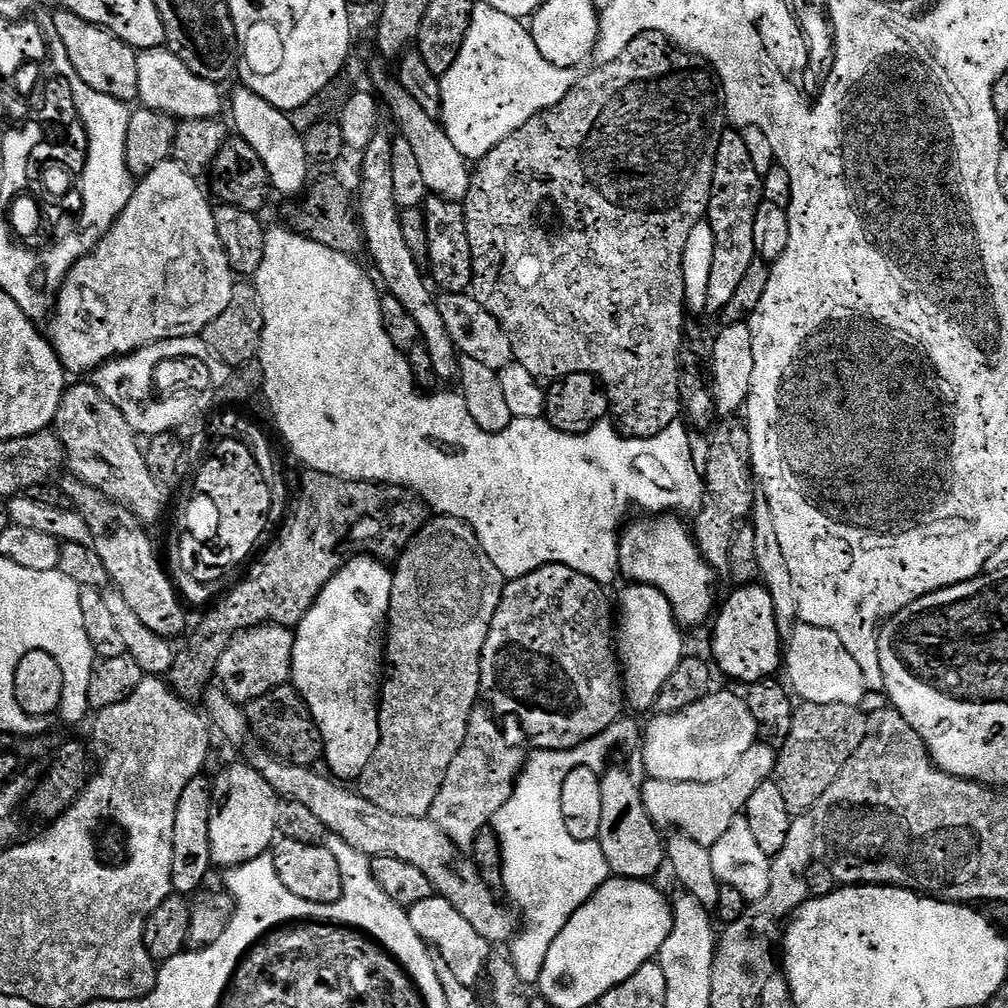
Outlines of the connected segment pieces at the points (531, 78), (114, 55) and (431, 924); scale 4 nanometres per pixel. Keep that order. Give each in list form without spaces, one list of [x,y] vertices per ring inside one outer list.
[[[478,2],[472,11],[470,30],[466,30],[466,42],[462,42],[462,50],[454,66],[450,66],[450,70],[446,70],[446,74],[440,77],[442,106],[438,119],[450,142],[454,142],[454,150],[458,150],[458,154],[462,154],[465,160],[478,162],[483,156],[490,154],[490,150],[494,150],[498,142],[514,134],[514,130],[526,126],[530,118],[558,106],[558,102],[562,102],[562,98],[570,94],[577,79],[577,69],[559,68],[546,62],[546,58],[538,54],[538,46],[534,46],[529,25],[524,20],[515,20],[510,18],[510,14],[494,10],[494,6]]]
[[[57,11],[54,15],[54,27],[58,29],[58,38],[66,46],[63,55],[70,66],[98,94],[118,98],[125,102],[135,101],[138,97],[138,52],[126,42],[122,42],[113,32],[107,32],[97,24],[78,18],[73,12]]]
[[[434,894],[426,898],[426,902],[418,902],[407,909],[407,914],[410,926],[418,930],[429,949],[440,956],[446,966],[450,966],[450,970],[465,986],[476,988],[479,980],[485,979],[485,968],[490,957],[489,942],[478,934],[478,930],[474,930],[474,926],[470,926],[470,922],[466,922],[466,918],[462,918],[462,914],[458,914],[458,910],[454,910],[454,906],[450,906],[450,902],[446,902],[446,898]]]

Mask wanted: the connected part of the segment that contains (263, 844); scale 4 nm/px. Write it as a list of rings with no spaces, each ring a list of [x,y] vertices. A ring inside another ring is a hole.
[[[247,762],[232,764],[214,776],[210,814],[210,854],[217,869],[236,868],[265,855],[277,839],[278,797],[275,790]]]

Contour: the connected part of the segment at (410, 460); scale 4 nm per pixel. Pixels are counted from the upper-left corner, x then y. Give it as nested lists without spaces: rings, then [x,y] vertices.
[[[269,227],[265,231],[266,254],[262,254],[262,266],[258,266],[254,277],[264,315],[264,329],[258,361],[264,371],[262,396],[268,399],[268,404],[272,407],[272,416],[276,419],[277,430],[284,435],[289,450],[304,463],[305,469],[313,468],[326,474],[345,476],[347,480],[373,480],[375,484],[393,484],[408,488],[415,492],[433,513],[453,516],[467,522],[475,530],[482,550],[486,550],[486,558],[490,558],[490,562],[498,566],[505,581],[522,578],[547,564],[561,564],[570,566],[570,570],[578,570],[578,574],[586,574],[594,578],[594,582],[611,586],[615,580],[618,580],[620,571],[622,528],[620,520],[629,519],[628,511],[631,510],[632,504],[636,508],[641,508],[644,511],[641,513],[644,514],[685,514],[684,512],[695,514],[699,512],[700,504],[704,501],[704,482],[701,469],[698,467],[698,460],[696,464],[695,458],[692,457],[692,440],[688,437],[687,430],[683,428],[683,423],[672,424],[657,436],[651,436],[649,440],[629,438],[608,422],[595,424],[590,431],[571,436],[568,432],[559,432],[544,418],[538,420],[534,418],[512,419],[510,426],[506,426],[506,430],[501,432],[482,430],[476,425],[474,418],[470,418],[470,410],[466,410],[466,402],[459,391],[440,392],[441,390],[436,390],[431,393],[432,400],[423,400],[425,397],[416,387],[407,355],[396,349],[394,342],[390,342],[390,334],[386,334],[382,326],[381,289],[371,275],[368,277],[364,273],[363,266],[356,264],[360,262],[338,250],[330,250],[330,246],[322,246],[308,239],[307,236],[293,234],[287,227],[284,228]]]

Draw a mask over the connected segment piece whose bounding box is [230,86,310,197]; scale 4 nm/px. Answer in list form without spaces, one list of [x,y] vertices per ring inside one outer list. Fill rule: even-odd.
[[[237,86],[230,96],[230,112],[232,108],[231,127],[235,135],[251,146],[262,158],[262,166],[266,166],[268,183],[273,193],[281,192],[284,196],[299,197],[309,187],[308,168],[310,161],[306,154],[304,137],[301,129],[296,129],[296,124],[291,115],[266,102],[266,98],[258,98],[254,90]]]

